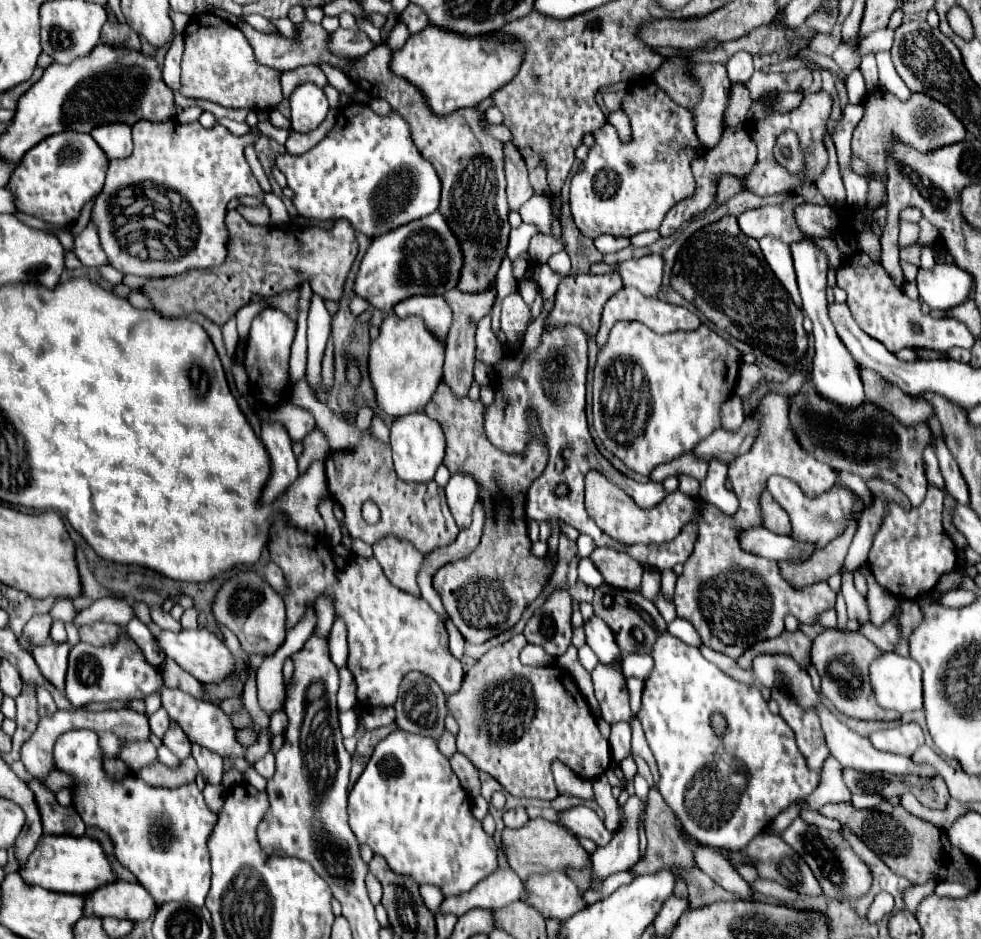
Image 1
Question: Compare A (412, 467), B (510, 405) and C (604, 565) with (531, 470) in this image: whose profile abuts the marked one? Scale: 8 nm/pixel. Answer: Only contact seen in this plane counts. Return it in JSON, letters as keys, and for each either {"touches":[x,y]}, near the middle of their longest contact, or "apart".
{"A":{"touches":[442,432]},"B":{"touches":[525,450]},"C":"apart"}

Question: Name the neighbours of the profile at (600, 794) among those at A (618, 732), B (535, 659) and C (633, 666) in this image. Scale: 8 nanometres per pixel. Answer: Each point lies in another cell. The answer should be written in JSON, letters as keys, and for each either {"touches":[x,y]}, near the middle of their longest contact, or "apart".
{"A":"apart","B":"apart","C":"apart"}

